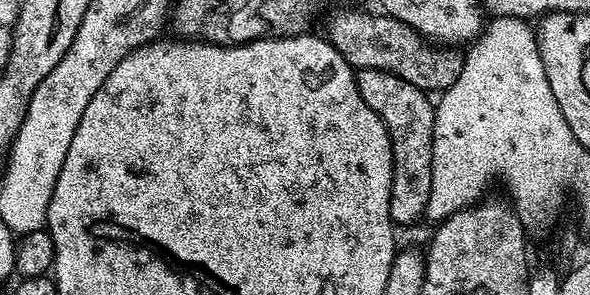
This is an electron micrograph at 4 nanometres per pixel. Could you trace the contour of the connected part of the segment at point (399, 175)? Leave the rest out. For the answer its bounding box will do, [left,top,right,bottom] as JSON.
[357,70,435,227]

